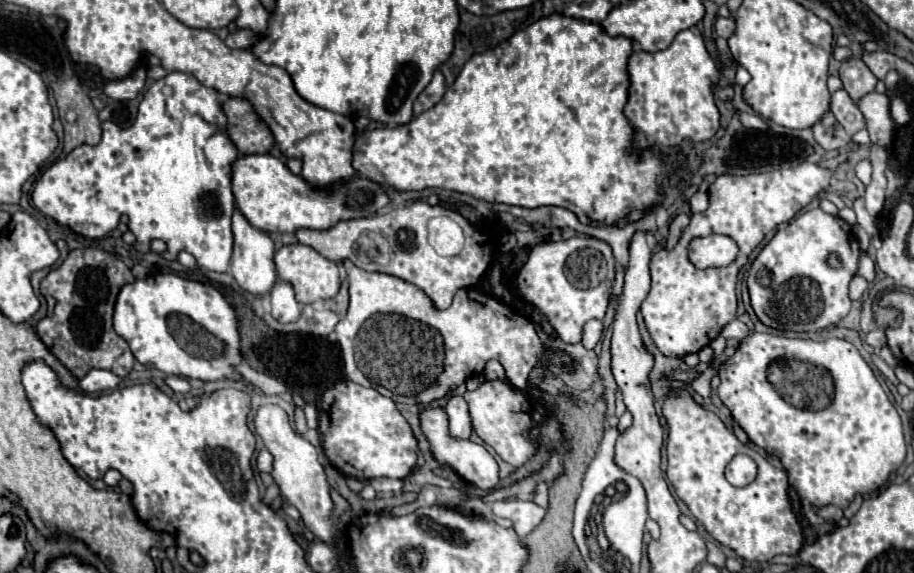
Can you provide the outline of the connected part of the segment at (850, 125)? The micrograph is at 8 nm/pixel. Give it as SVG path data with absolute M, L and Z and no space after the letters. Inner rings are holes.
M844 89L832 93L832 113L836 121L846 129L848 135L854 135L856 131L866 127L862 111L858 109L858 105L850 99L850 95Z

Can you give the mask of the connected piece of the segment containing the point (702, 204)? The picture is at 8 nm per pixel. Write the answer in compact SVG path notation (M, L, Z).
M698 191L698 193L694 193L690 197L690 209L692 209L692 213L704 211L706 207L708 207L708 195L702 195L702 191Z

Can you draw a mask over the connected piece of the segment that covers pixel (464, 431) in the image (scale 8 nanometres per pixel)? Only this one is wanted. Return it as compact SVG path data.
M462 395L448 397L446 413L450 419L450 435L456 439L468 439L470 437L470 415L468 405Z

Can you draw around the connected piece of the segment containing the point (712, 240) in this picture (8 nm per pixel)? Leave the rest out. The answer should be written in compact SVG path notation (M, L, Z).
M726 235L694 237L688 243L688 259L694 267L726 267L738 255L738 245Z

